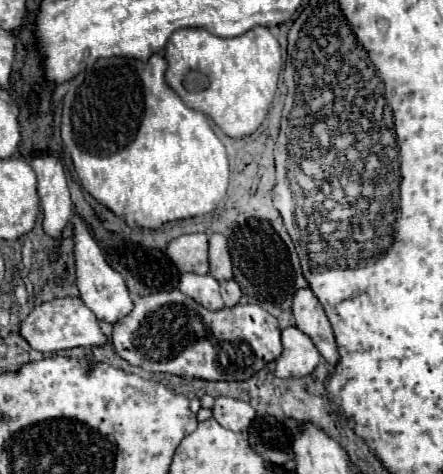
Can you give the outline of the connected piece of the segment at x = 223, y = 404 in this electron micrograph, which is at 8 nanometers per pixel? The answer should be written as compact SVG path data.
M218 396L214 400L214 418L228 430L234 430L234 432L246 432L252 424L252 420L258 416L256 410L242 402L242 400L234 400L234 398L222 398Z

